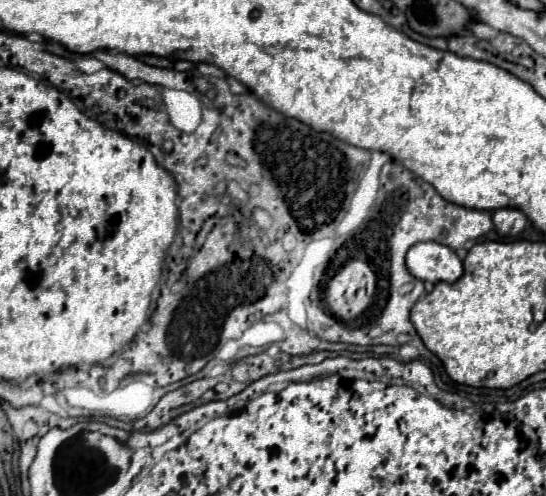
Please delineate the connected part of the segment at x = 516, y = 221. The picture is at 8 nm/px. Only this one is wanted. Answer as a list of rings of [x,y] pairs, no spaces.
[[[501,208],[493,212],[493,224],[503,236],[517,236],[525,228],[527,216],[517,208]]]

